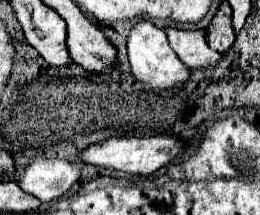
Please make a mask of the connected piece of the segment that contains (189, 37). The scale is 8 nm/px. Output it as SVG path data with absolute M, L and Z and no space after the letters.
M166 29L170 47L190 69L216 67L222 61L222 53L216 53L206 43L206 31L182 31Z

